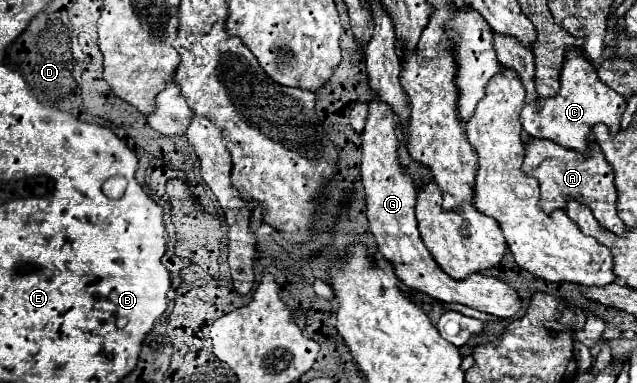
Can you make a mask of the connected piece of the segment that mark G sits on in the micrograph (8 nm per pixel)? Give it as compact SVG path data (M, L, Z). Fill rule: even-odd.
M374 96L374 100L368 104L368 120L362 132L360 176L362 186L366 190L366 210L370 222L368 228L376 238L378 250L382 252L386 262L392 264L396 276L412 290L420 290L440 302L458 302L498 318L516 316L522 308L522 302L512 286L484 274L472 274L466 280L452 280L440 270L440 266L434 262L432 254L424 246L414 216L416 188L412 184L412 178L408 178L408 174L398 162L400 140L396 136L396 122L396 114L384 102L380 102L378 96Z

